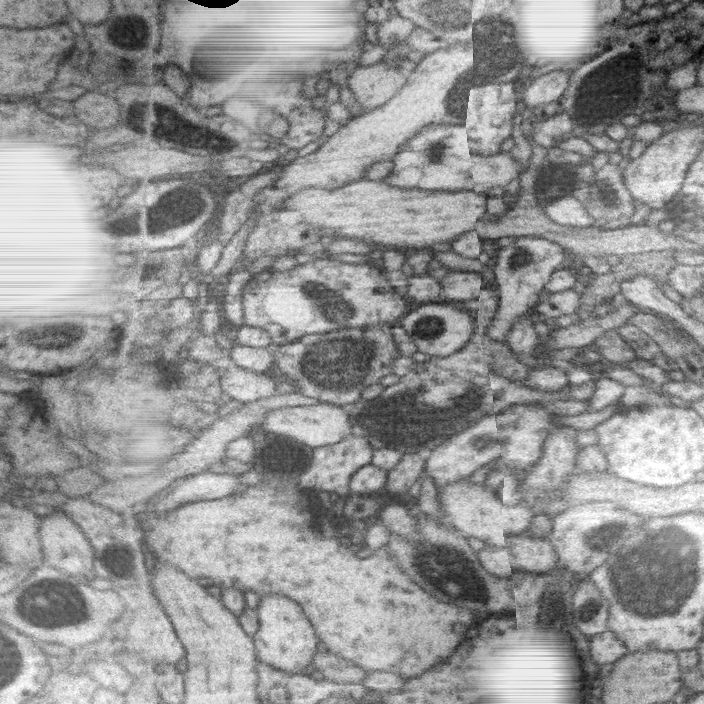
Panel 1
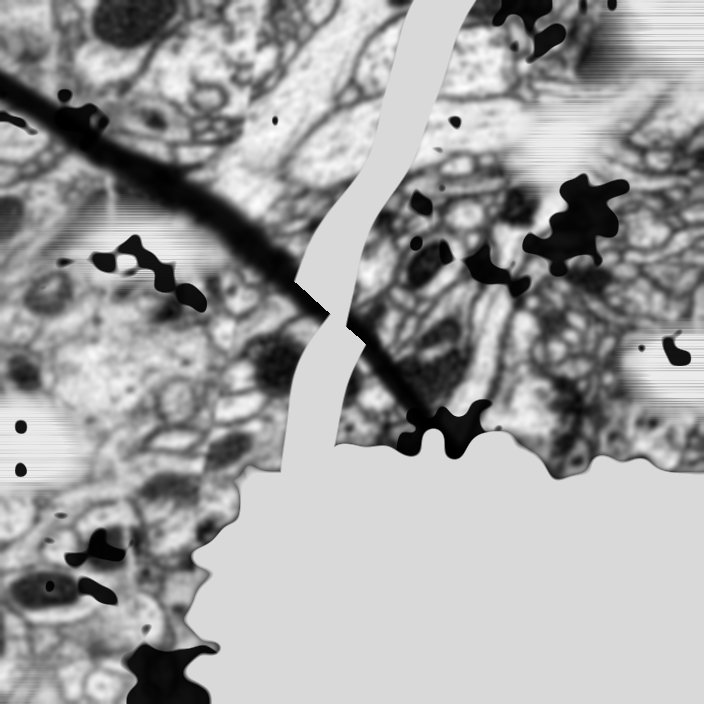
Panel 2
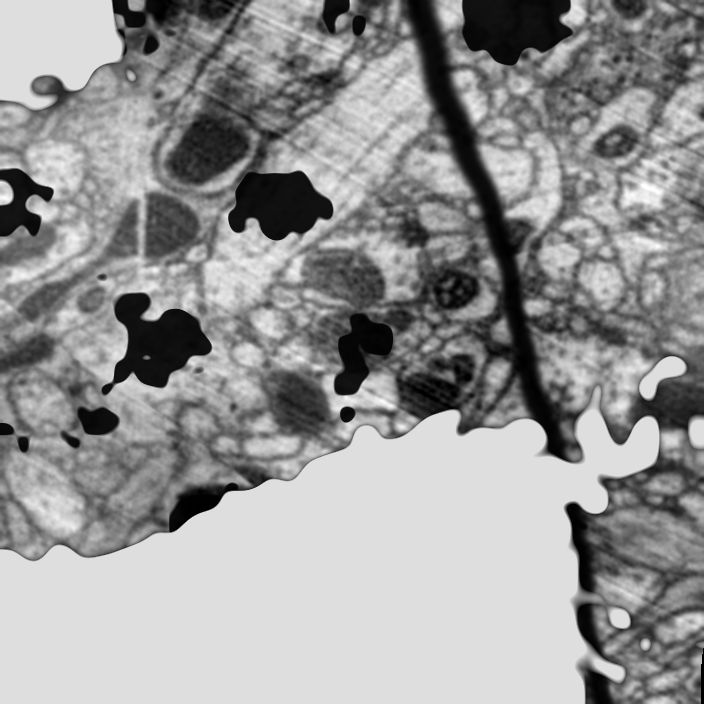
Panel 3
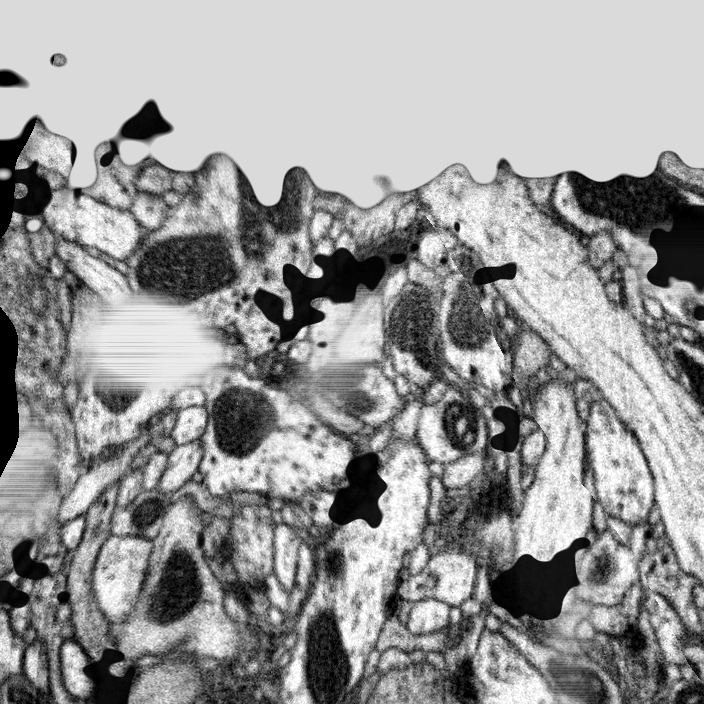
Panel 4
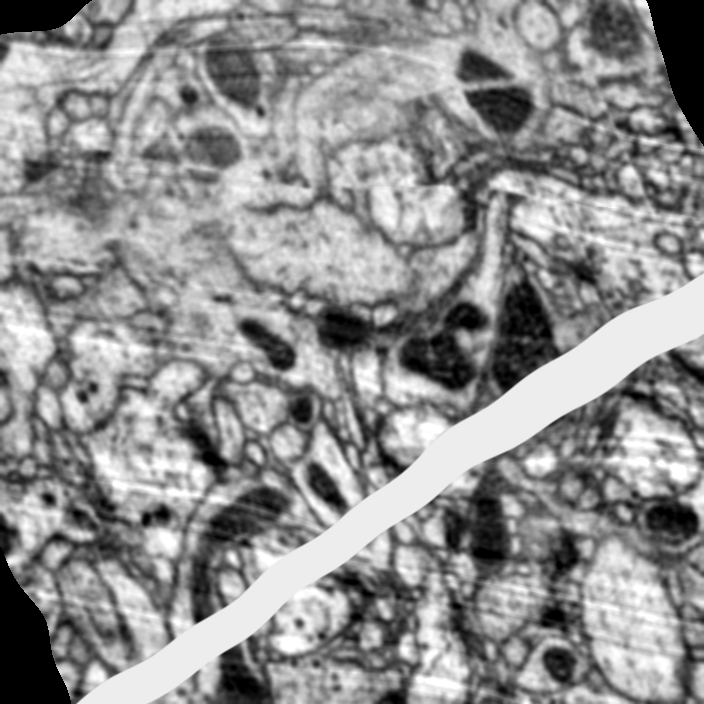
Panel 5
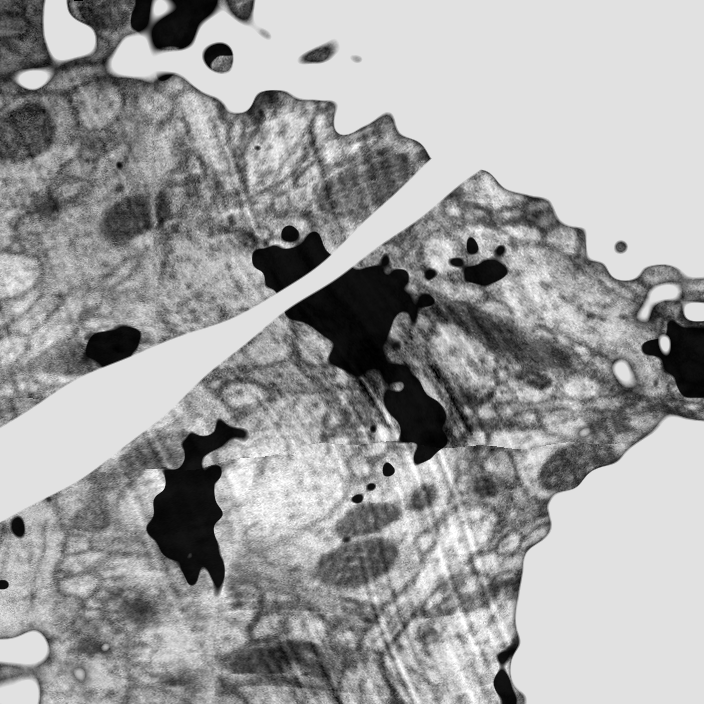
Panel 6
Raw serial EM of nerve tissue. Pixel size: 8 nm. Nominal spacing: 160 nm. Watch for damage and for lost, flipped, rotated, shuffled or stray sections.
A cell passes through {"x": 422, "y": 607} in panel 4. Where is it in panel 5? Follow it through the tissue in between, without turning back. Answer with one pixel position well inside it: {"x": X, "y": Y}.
{"x": 557, "y": 663}

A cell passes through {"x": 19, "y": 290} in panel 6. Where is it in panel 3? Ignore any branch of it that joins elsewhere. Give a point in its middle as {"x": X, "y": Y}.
{"x": 57, "y": 168}

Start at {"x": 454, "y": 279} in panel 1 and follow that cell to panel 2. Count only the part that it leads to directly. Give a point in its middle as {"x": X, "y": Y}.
{"x": 465, "y": 214}

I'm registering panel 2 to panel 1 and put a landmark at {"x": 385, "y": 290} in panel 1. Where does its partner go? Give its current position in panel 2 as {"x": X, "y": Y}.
{"x": 374, "y": 254}

